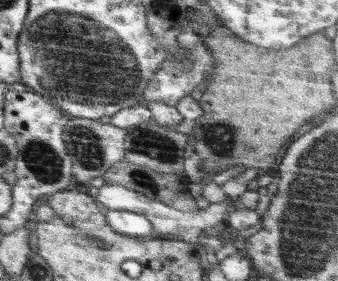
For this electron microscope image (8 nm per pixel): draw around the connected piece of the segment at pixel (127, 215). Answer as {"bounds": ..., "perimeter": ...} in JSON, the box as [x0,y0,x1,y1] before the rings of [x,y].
{"bounds":[105,210,154,238],"perimeter":[[[105,210],[106,220],[112,230],[128,237],[149,238],[154,234],[154,227],[146,215],[130,210]]]}

